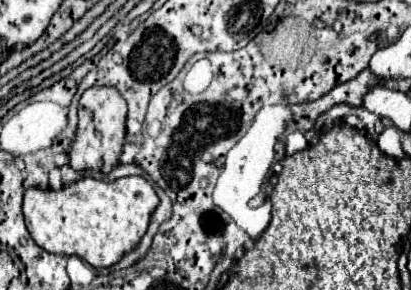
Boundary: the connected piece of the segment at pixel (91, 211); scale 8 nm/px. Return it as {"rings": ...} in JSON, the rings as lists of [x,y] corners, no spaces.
{"rings":[[[127,176],[115,182],[83,178],[63,186],[59,192],[29,188],[23,200],[27,230],[43,250],[79,256],[95,268],[109,268],[135,250],[157,206],[159,196],[141,176]]]}

